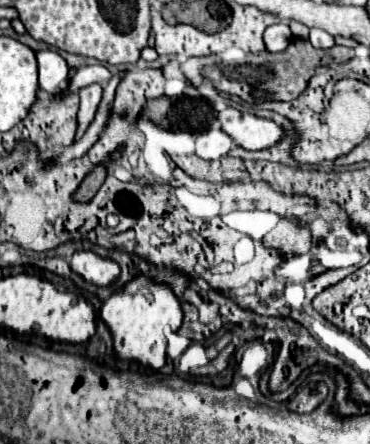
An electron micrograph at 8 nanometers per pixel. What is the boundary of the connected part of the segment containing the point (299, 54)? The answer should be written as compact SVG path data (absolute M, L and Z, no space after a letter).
M293 38L283 52L263 50L257 54L247 54L237 62L219 62L209 68L209 80L217 90L235 94L251 104L263 104L265 100L295 100L309 88L309 80L319 66L343 64L351 60L351 56L353 56L351 48L333 46L321 50L313 48L309 40Z

